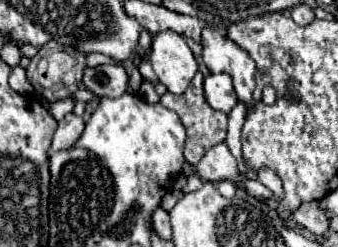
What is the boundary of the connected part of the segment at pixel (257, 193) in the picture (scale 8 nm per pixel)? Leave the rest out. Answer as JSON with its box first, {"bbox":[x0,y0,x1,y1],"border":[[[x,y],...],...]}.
{"bbox":[246,179,272,199],"border":[[[248,179],[246,181],[246,193],[250,193],[256,199],[268,199],[268,197],[272,197],[272,191],[266,189],[258,179]]]}

